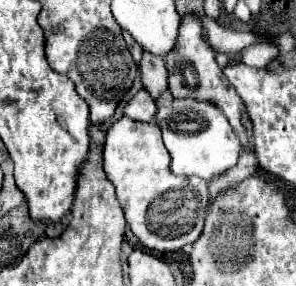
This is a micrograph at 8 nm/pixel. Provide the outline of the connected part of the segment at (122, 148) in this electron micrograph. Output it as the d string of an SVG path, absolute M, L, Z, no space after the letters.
M126 116L116 120L104 142L104 172L116 188L116 198L126 214L132 234L152 252L172 252L192 244L202 234L208 184L202 178L184 178L170 172L170 154L156 124L136 122Z

